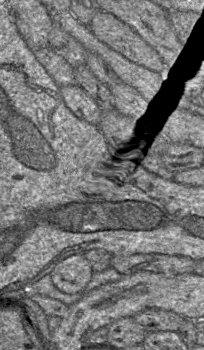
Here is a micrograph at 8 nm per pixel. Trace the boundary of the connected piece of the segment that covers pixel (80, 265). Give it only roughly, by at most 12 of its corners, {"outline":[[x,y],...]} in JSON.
{"outline":[[84,254],[58,262],[49,275],[58,290],[84,290],[93,269]]}

